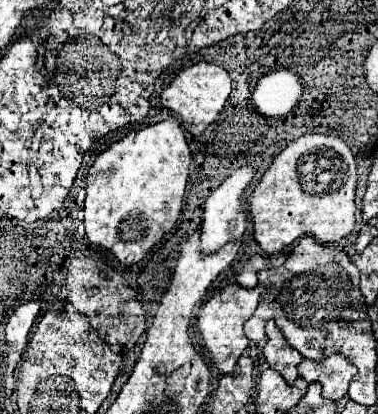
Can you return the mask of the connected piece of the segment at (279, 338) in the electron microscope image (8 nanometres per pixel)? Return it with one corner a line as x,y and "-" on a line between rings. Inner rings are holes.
267,321
267,345
263,347
265,361
271,369
279,371
287,383
293,383
297,375
297,363
301,363
301,353
287,343
287,339
281,335
279,327
273,321

